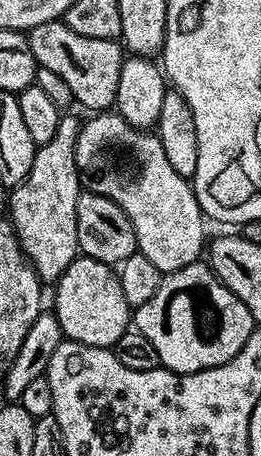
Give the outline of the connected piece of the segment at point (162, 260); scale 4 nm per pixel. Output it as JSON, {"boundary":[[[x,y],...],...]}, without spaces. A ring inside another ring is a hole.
{"boundary":[[[107,110],[89,117],[90,121],[82,124],[82,129],[76,142],[76,166],[78,179],[82,181],[83,189],[104,194],[104,198],[112,198],[124,214],[128,214],[128,222],[132,222],[132,230],[136,234],[138,251],[144,254],[163,272],[175,272],[184,266],[195,263],[198,256],[203,255],[202,220],[204,213],[198,204],[193,183],[187,177],[176,174],[164,154],[164,146],[160,146],[160,138],[150,130],[133,128],[117,111]]]}

